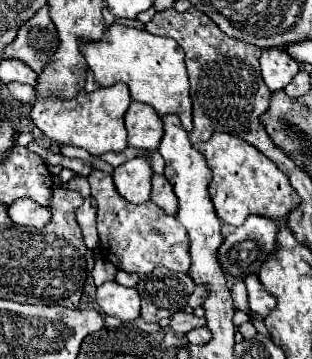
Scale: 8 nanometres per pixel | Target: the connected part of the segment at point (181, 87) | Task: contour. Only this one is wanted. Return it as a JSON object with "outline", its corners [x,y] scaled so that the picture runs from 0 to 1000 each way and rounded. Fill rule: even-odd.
{"outline":[[[356,67],[330,106],[311,117],[260,111],[260,145],[279,184],[292,189],[317,240],[362,240],[401,228],[420,251],[420,273],[458,290],[478,290],[522,318],[567,318],[587,340],[587,357],[606,368],[612,345],[612,273],[606,273],[606,217],[593,201],[587,139],[561,111],[529,100],[497,100],[471,84],[439,84],[394,67]]]}

